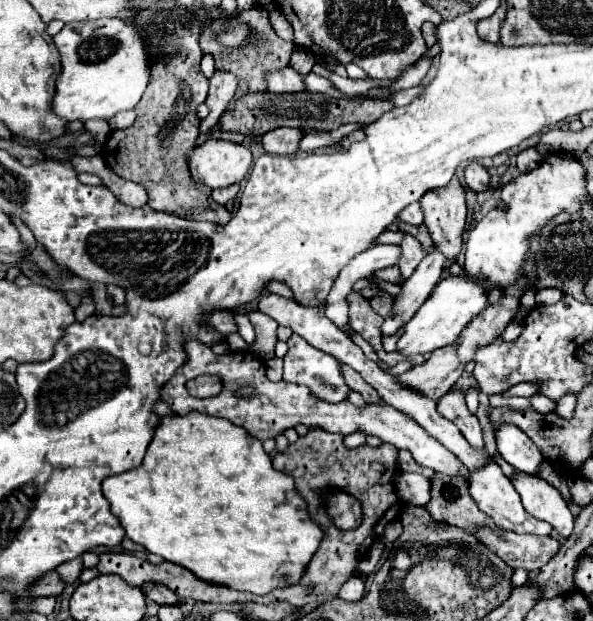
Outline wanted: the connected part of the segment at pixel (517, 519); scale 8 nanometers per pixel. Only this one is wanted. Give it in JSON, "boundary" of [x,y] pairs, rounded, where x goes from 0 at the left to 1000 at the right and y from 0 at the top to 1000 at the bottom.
{"boundary":[[[823,741],[806,757],[793,757],[789,792],[793,792],[796,805],[806,812],[806,818],[820,831],[826,831],[836,847],[843,847],[850,853],[863,853],[863,857],[874,857],[874,860],[907,860],[907,863],[921,863],[921,860],[931,857],[931,847],[924,841],[894,834],[894,828],[887,828],[887,821],[884,821],[884,815],[880,815],[880,808],[874,802],[874,792],[863,783],[860,770],[850,767],[847,754],[833,741]]]}

